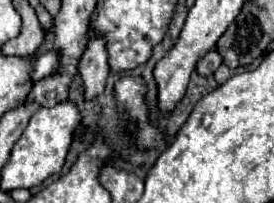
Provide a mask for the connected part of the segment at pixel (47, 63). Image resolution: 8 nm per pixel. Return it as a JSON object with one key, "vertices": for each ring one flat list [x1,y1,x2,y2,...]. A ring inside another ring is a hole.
{"vertices":[[53,51,53,53,43,53,43,55,35,57,35,69,33,69,33,73,31,73,31,79,33,79,33,81,39,81,39,79,55,73,57,67,59,67,59,61,57,61,55,51],[37,59,39,59,39,63,37,63]]}

